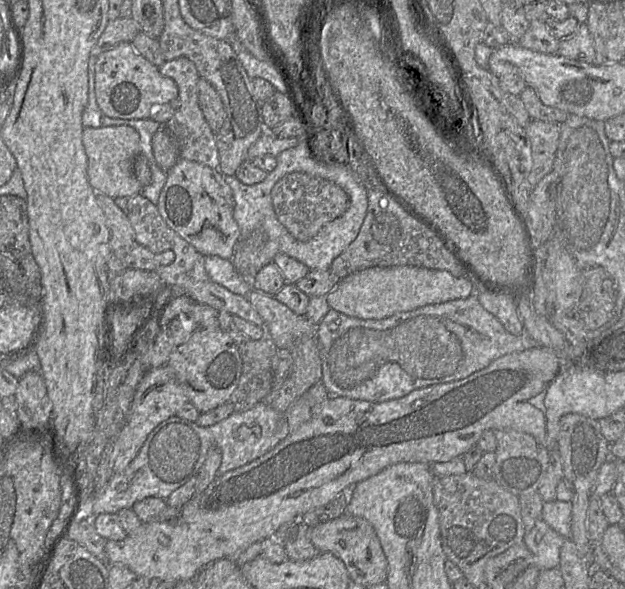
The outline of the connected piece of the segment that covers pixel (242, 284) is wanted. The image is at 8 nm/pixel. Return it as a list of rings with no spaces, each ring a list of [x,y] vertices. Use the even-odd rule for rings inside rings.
[[[219,256],[205,257],[205,270],[210,279],[233,293],[247,297],[253,289],[251,281],[240,275],[230,259]]]

